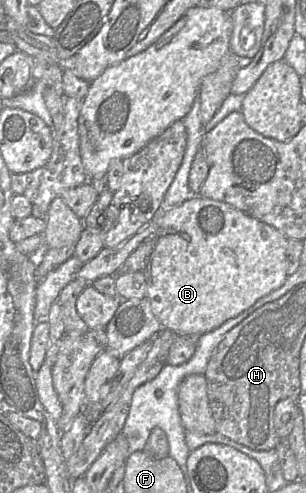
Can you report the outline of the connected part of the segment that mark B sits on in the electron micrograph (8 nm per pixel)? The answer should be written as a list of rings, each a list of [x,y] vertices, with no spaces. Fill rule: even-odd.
[[[197,194],[192,195],[182,204],[167,210],[162,217],[160,226],[148,240],[151,241],[151,254],[144,269],[146,298],[150,301],[152,311],[160,321],[162,328],[172,330],[179,335],[203,335],[220,327],[227,320],[249,309],[260,298],[279,289],[288,277],[286,258],[288,238],[282,232],[225,202],[204,198]]]

